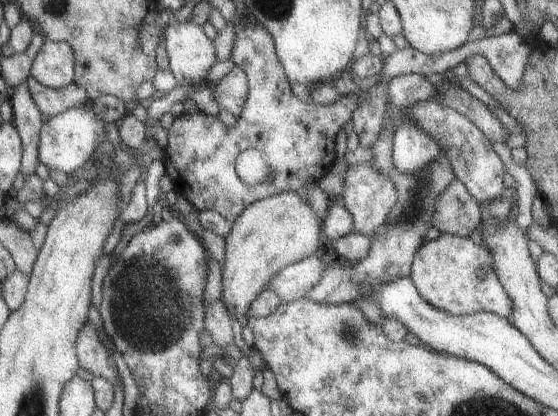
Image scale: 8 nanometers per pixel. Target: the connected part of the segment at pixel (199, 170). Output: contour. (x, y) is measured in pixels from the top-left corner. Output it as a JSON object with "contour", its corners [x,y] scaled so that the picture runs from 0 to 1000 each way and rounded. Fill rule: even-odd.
{"contour":[[[446,43],[427,55],[410,144],[418,149],[418,159],[427,159],[435,171],[446,200],[441,245],[430,276],[421,284],[421,300],[403,305],[389,281],[367,276],[358,267],[351,276],[324,274],[321,281],[305,284],[294,298],[299,313],[299,349],[290,358],[290,389],[296,418],[306,433],[315,466],[324,464],[355,510],[380,505],[416,536],[450,488],[513,457],[530,462],[548,478],[550,457],[590,411],[600,387],[599,332],[615,300],[629,288],[633,267],[645,248],[645,233],[638,221],[611,231],[609,238],[588,252],[550,248],[527,233],[504,156],[496,149],[487,91],[466,58]],[[444,356],[466,361],[480,385],[482,428],[473,438],[439,442],[419,416],[418,392],[425,373]],[[550,428],[556,428],[556,442],[547,440]]]}

